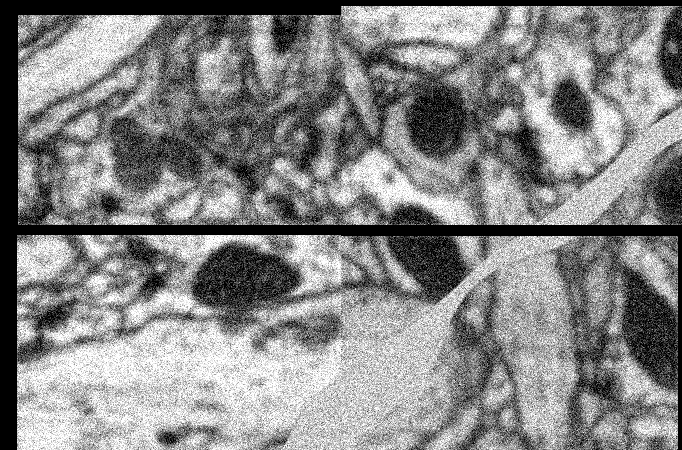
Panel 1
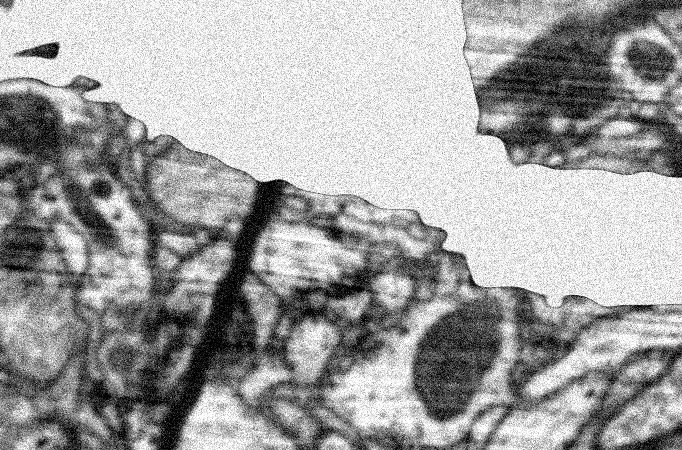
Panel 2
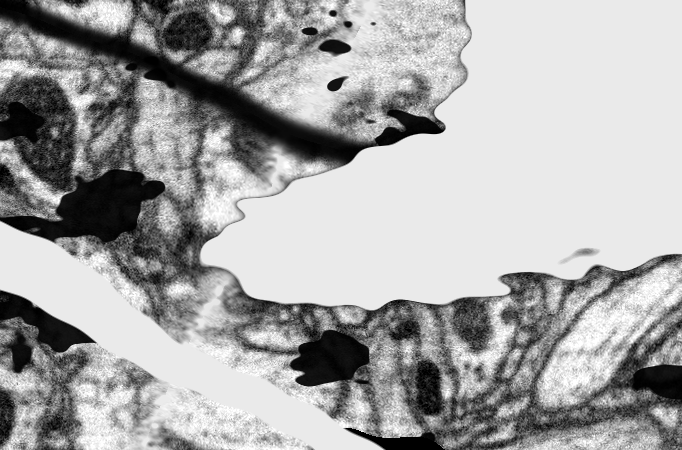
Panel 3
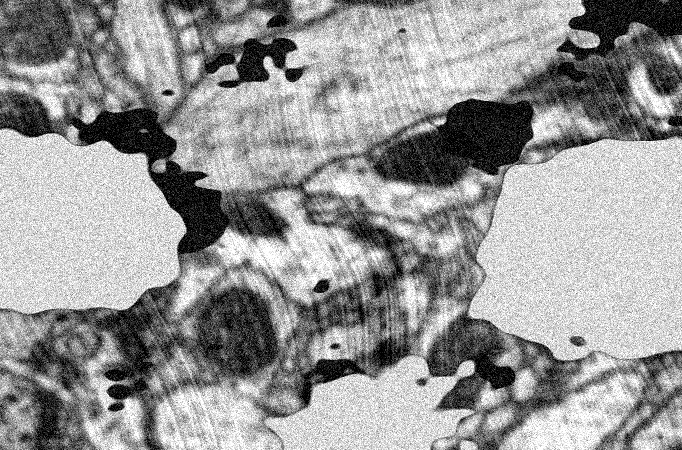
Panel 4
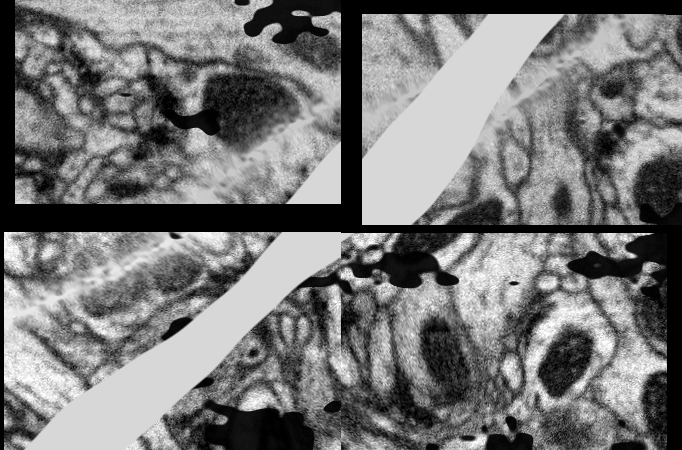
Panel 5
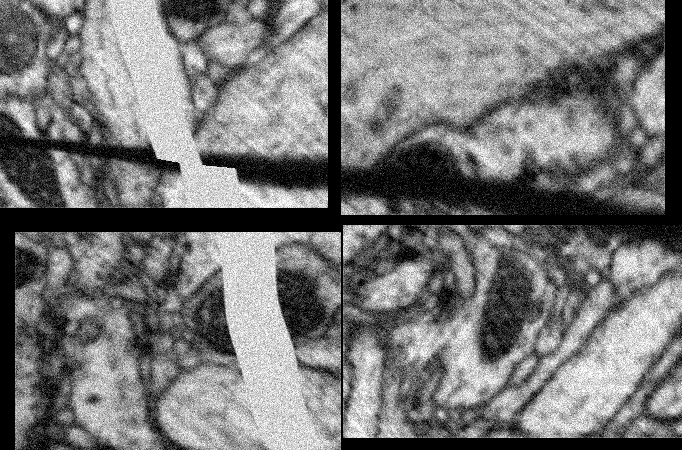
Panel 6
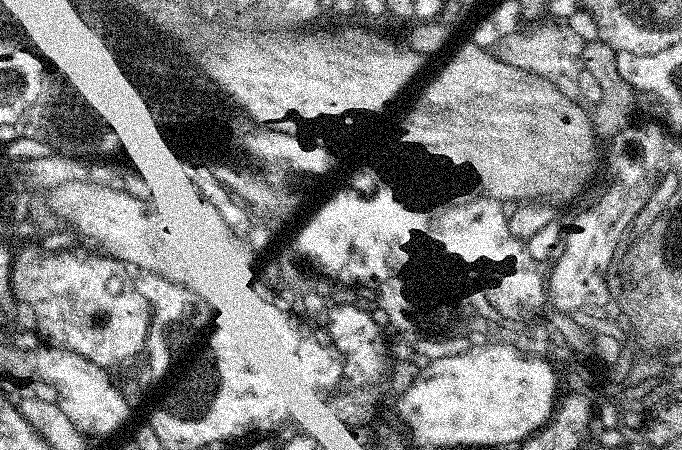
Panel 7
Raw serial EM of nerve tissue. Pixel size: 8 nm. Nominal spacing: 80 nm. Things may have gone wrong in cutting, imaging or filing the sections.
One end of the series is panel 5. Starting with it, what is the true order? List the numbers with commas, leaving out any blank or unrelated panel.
5, 1, 3, 6, 4, 2, 7

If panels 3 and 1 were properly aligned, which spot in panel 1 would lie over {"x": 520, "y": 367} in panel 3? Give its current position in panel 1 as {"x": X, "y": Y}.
{"x": 190, "y": 27}

